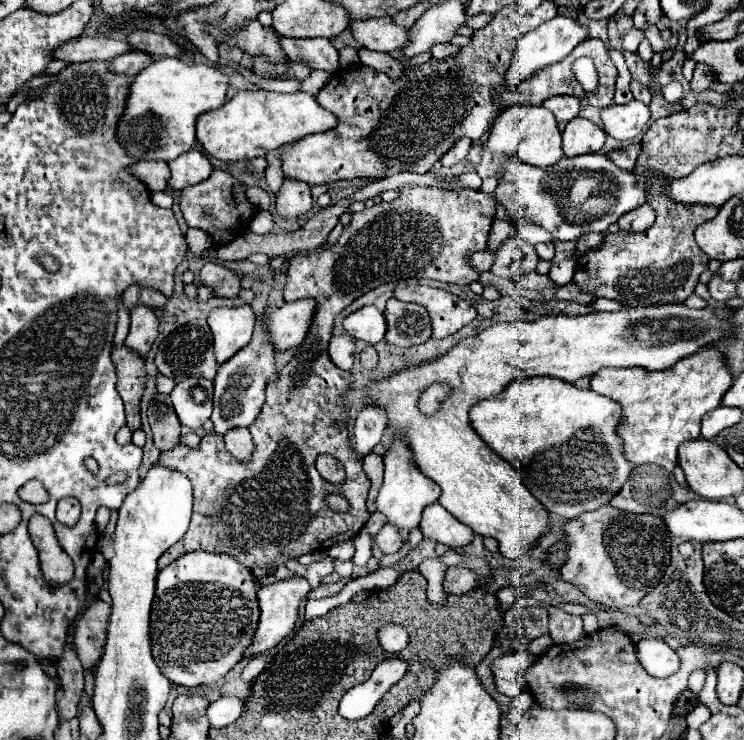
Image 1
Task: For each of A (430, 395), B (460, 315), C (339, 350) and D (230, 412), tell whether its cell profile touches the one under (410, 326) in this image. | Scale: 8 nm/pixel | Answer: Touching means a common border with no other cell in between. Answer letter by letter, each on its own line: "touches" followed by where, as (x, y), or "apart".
A: apart
B: touches (421, 305)
C: apart
D: apart

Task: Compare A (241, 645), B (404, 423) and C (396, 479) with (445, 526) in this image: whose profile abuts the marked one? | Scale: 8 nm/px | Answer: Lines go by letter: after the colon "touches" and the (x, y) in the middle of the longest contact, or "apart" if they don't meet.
A: apart
B: touches (456, 517)
C: touches (423, 510)

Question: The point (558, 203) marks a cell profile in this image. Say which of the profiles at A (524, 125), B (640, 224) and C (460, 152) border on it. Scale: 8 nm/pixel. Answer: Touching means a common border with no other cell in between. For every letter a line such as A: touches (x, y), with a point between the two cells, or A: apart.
A: touches (533, 165)
B: touches (631, 209)
C: apart

